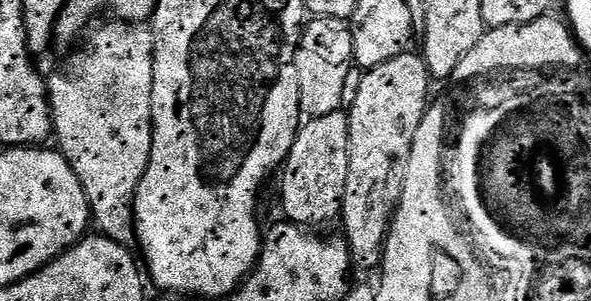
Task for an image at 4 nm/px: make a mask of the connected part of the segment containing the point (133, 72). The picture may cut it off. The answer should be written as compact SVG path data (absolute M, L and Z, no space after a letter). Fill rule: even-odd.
M108 20L105 26L97 25L91 31L92 46L85 50L80 50L72 58L72 63L65 68L61 74L56 74L53 78L47 79L48 83L48 103L52 106L52 128L55 141L62 151L65 160L74 168L78 180L82 180L82 188L86 192L86 200L92 209L92 222L101 235L118 244L131 247L136 242L136 223L134 221L134 203L136 200L136 189L150 164L150 152L152 151L152 89L154 88L154 36L147 25L123 20Z

